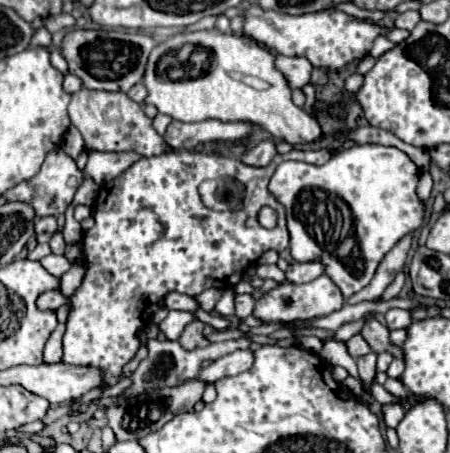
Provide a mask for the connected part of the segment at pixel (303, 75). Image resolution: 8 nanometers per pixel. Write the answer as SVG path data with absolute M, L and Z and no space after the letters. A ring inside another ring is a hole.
M277 54L277 68L281 68L281 72L285 72L285 76L289 76L289 86L295 88L303 88L305 84L309 84L311 78L311 62L303 56L283 56Z

